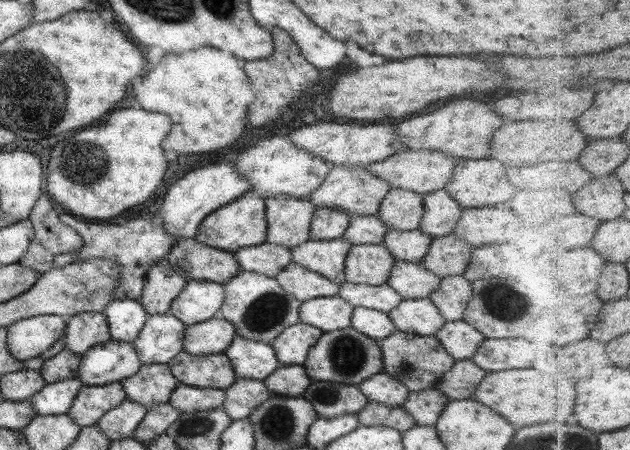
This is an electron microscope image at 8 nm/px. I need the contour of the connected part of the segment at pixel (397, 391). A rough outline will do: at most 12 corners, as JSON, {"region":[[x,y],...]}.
{"region":[[384,372],[357,385],[367,401],[402,407],[408,389]]}

